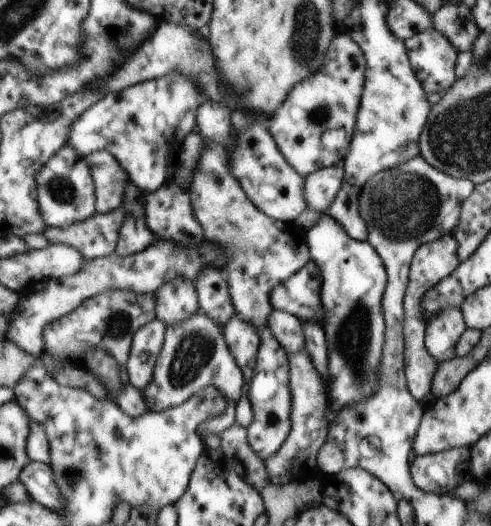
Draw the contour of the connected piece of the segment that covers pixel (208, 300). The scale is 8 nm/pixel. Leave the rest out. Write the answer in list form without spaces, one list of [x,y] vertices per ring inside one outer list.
[[[207,266],[197,277],[196,287],[200,311],[220,327],[235,315],[235,309],[224,272]]]

